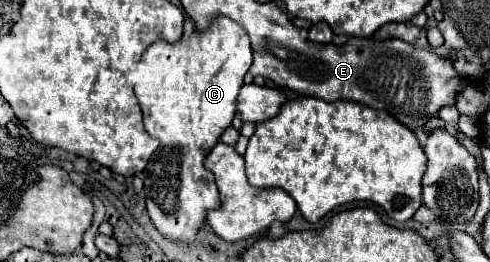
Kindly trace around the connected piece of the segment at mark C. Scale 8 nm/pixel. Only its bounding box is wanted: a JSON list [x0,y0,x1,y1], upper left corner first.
[134,16,252,246]

